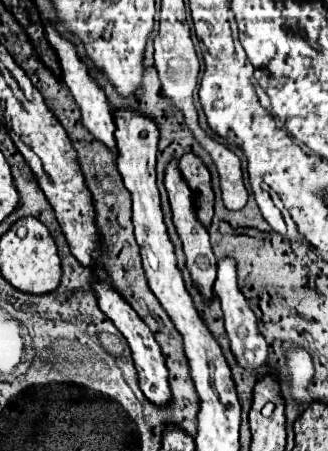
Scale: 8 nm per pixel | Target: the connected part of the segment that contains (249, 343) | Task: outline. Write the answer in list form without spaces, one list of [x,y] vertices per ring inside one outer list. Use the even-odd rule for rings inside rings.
[[[221,258],[217,262],[217,280],[215,280],[213,290],[221,298],[221,308],[223,308],[223,314],[225,314],[225,328],[227,328],[231,348],[237,356],[239,366],[249,368],[249,370],[259,368],[267,360],[265,358],[265,338],[257,328],[257,318],[255,318],[247,298],[243,296],[243,292],[237,286],[237,262],[235,262],[235,258]]]

